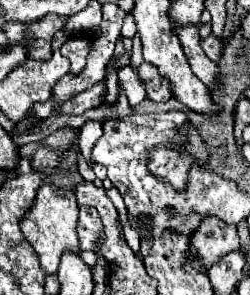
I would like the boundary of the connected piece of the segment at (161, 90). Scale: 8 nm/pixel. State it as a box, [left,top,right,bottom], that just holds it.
[138,62,170,102]

